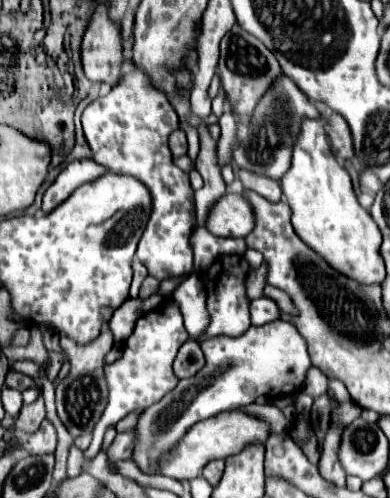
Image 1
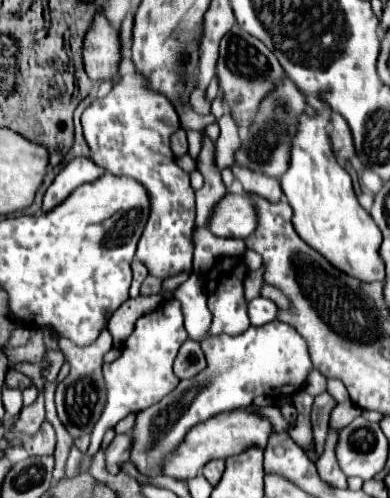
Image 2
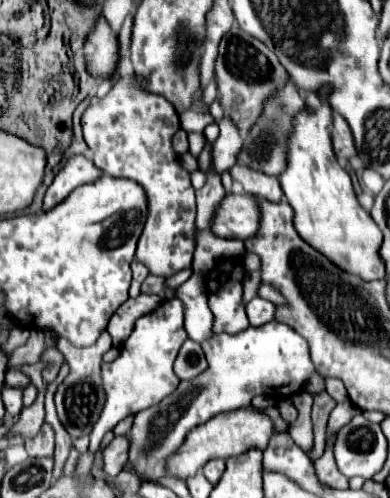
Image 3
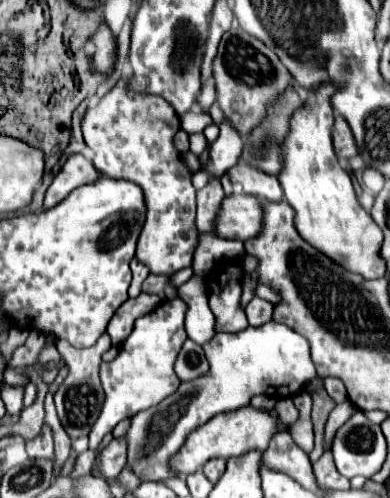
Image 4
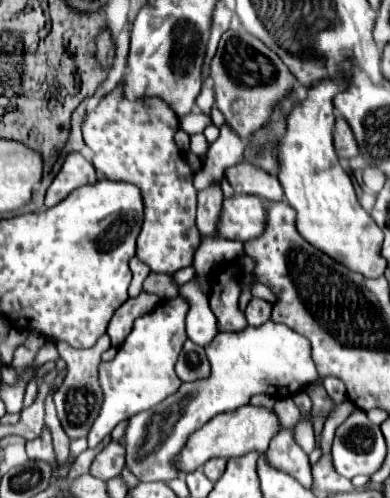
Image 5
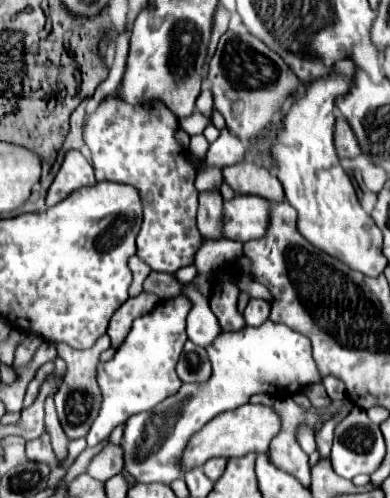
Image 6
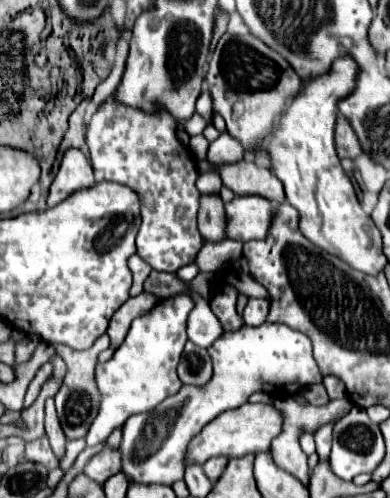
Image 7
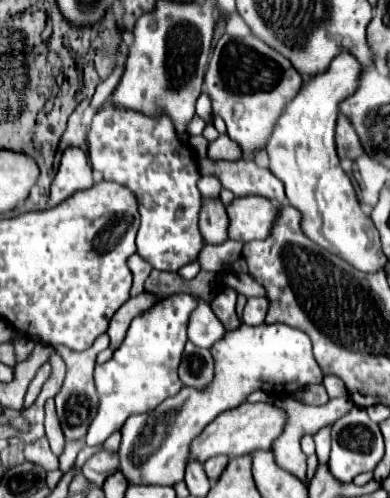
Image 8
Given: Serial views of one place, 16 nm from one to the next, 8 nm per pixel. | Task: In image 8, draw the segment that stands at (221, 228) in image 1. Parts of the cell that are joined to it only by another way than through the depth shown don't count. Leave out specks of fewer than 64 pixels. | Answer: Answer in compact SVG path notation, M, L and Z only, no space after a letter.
M244 196L236 198L228 208L228 236L230 240L250 242L250 240L266 240L274 228L276 216L280 214L280 206L264 196Z

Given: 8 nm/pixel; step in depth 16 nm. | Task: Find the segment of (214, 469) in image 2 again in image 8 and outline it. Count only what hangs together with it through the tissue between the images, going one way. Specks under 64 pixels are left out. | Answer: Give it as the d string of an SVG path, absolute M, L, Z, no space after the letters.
M212 456L212 458L208 458L204 462L204 470L206 470L206 474L208 474L210 480L216 480L224 472L226 464L228 464L226 456Z

